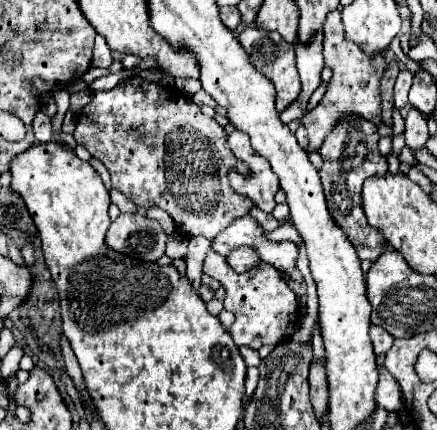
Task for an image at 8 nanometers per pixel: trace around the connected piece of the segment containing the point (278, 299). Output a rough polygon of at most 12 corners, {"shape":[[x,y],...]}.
{"shape":[[210,250],[228,333],[260,349],[292,337],[298,301],[272,265],[238,274]]}

